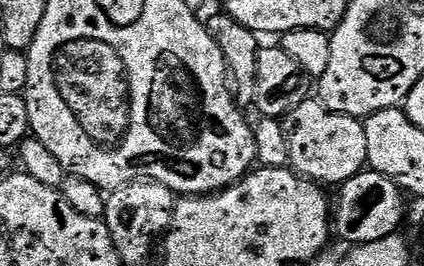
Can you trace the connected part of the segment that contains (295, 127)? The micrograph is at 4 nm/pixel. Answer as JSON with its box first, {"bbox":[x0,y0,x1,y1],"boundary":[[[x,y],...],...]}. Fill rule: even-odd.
{"bbox":[287,100,367,184],"boundary":[[[306,100],[289,111],[287,133],[289,166],[310,182],[342,184],[366,169],[367,136],[362,119],[331,112],[320,100]]]}

